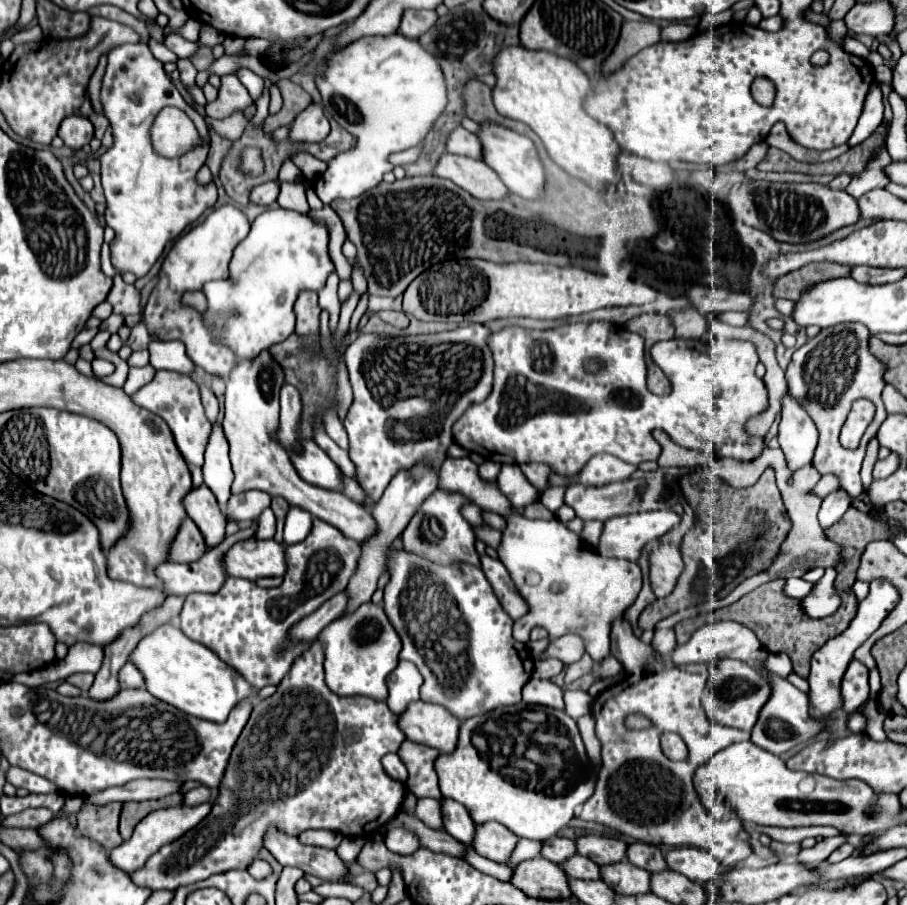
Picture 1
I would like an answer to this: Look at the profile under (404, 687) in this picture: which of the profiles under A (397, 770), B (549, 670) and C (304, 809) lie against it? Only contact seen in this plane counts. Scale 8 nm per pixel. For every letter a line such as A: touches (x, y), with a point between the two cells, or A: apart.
A: apart
B: apart
C: touches (390, 708)

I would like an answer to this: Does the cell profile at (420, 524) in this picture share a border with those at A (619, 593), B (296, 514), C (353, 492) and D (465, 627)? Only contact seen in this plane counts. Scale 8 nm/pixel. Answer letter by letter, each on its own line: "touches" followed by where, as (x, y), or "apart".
A: touches (454, 492)
B: apart
C: apart
D: touches (440, 564)

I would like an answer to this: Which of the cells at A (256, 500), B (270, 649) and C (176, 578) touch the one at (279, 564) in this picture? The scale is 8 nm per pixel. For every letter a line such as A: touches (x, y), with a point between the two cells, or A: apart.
A: apart
B: touches (241, 578)
C: touches (227, 550)

